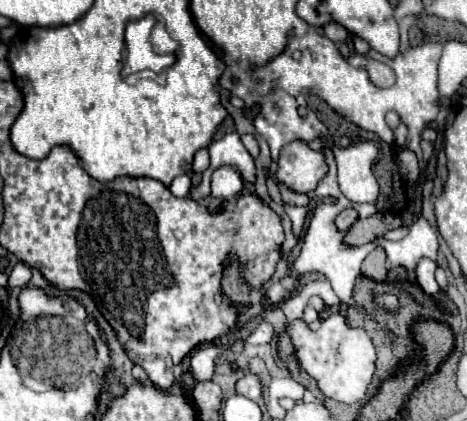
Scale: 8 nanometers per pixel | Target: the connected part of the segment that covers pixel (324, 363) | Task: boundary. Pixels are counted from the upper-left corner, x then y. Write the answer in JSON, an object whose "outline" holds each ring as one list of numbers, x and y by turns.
{"outline":[[336,312,328,316,318,330,310,330,304,320,296,320,290,324,288,334,292,336,300,366,318,382,324,396,344,404,358,402,366,396,370,378,374,374,376,352,370,336,362,328,350,328,346,318]]}

